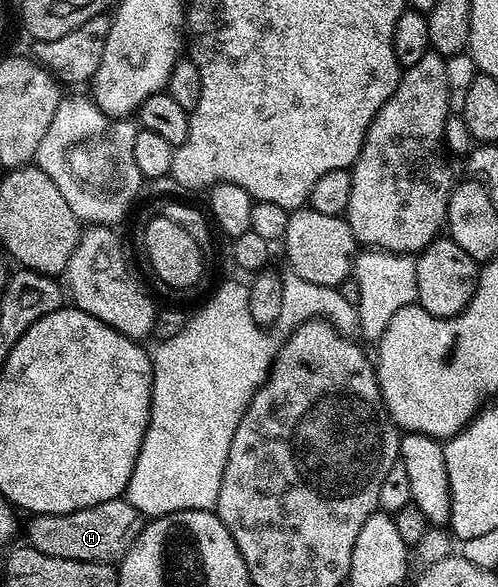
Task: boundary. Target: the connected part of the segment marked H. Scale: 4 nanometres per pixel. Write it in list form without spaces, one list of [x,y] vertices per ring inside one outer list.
[[[119,498],[88,506],[84,510],[72,510],[68,514],[34,514],[25,521],[25,543],[48,554],[52,558],[64,558],[76,562],[114,564],[121,561],[144,527],[144,517],[129,500]]]

